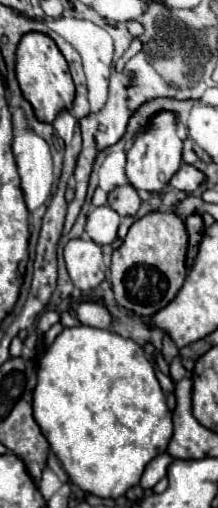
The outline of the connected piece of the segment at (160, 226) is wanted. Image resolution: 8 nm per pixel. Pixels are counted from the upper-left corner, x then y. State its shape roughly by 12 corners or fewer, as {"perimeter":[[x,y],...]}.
{"perimeter":[[173,211],[137,219],[113,251],[117,305],[151,317],[179,293],[187,229]]}

